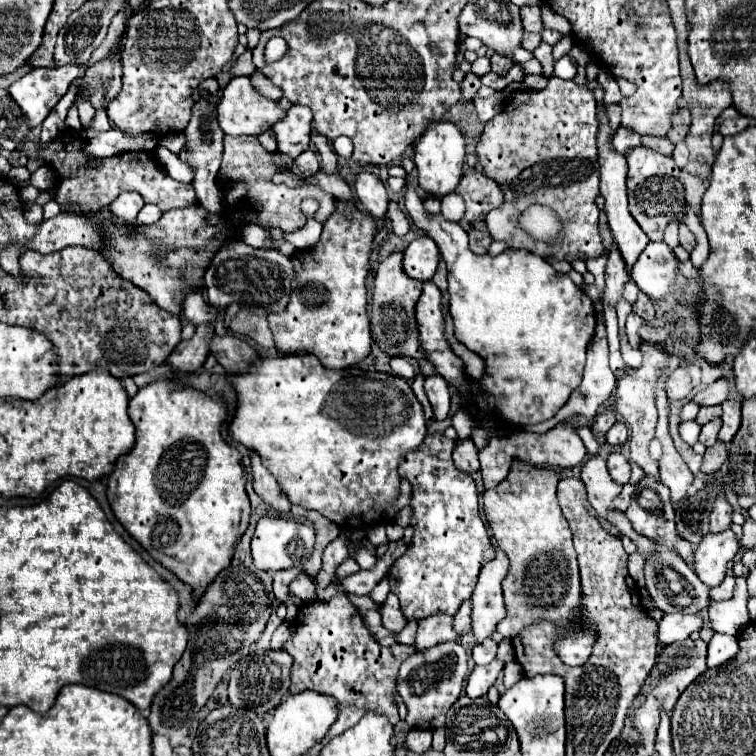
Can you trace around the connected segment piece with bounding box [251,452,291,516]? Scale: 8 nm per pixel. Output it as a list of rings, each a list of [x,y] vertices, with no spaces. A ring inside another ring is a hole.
[[[251,452],[251,464],[253,464],[253,486],[255,492],[269,504],[273,506],[277,512],[281,514],[289,514],[291,504],[287,500],[287,496],[281,492],[281,488],[277,486],[275,478],[271,476],[271,472],[261,464],[259,456],[255,452]]]

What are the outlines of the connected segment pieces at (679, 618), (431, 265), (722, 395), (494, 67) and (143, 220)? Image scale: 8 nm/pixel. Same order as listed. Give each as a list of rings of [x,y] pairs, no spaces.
[[[665,614],[659,622],[657,640],[665,646],[673,642],[683,642],[693,632],[699,632],[703,626],[705,620],[701,614]]]
[[[429,236],[415,238],[403,252],[403,272],[415,280],[431,280],[437,270],[439,248]]]
[[[719,378],[715,380],[711,386],[707,386],[705,390],[697,392],[693,402],[697,406],[715,406],[715,404],[721,404],[727,400],[727,394],[729,394],[729,386],[727,386],[727,380],[725,378]]]
[[[493,54],[493,58],[491,58],[491,72],[499,74],[499,76],[505,76],[511,66],[513,66],[513,60],[503,58],[501,54]]]
[[[145,204],[145,208],[139,212],[137,216],[137,224],[153,224],[161,218],[161,210],[157,210],[157,206],[151,206],[151,204]]]

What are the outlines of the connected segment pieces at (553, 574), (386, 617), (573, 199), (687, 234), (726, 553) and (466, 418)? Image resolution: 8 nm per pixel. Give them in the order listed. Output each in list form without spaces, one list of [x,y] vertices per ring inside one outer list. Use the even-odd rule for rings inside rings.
[[[523,462],[511,466],[509,476],[495,488],[485,490],[483,508],[493,530],[497,546],[509,558],[509,574],[503,580],[503,596],[507,616],[497,624],[497,632],[511,640],[527,626],[547,620],[557,626],[559,640],[555,640],[555,654],[567,666],[581,666],[587,662],[595,632],[581,620],[581,578],[573,550],[571,530],[557,504],[557,474],[551,468],[537,468]]]
[[[389,594],[385,604],[383,604],[383,610],[381,610],[381,616],[383,616],[383,626],[391,632],[391,634],[397,634],[405,628],[407,624],[407,618],[401,614],[401,608],[399,608],[399,598],[395,594]]]
[[[551,76],[543,90],[529,90],[523,94],[525,96],[517,92],[515,98],[507,102],[505,108],[489,124],[485,124],[485,130],[477,144],[477,158],[483,166],[483,172],[489,178],[497,180],[497,184],[503,188],[503,204],[493,208],[485,218],[487,230],[493,240],[501,240],[509,248],[527,248],[539,256],[565,260],[565,262],[573,262],[573,260],[585,262],[585,260],[597,258],[605,252],[601,236],[599,236],[599,226],[597,226],[599,208],[595,204],[595,198],[599,196],[597,114],[595,114],[597,102],[585,86],[575,84],[575,80],[563,80],[557,76]],[[535,202],[541,202],[553,208],[565,222],[565,240],[561,244],[555,244],[555,250],[547,250],[547,244],[529,238],[517,226],[519,214],[529,204],[535,204]]]
[[[679,224],[679,242],[681,242],[681,246],[687,250],[687,252],[693,252],[693,248],[695,248],[695,236],[693,236],[693,232],[685,226],[685,224]]]
[[[723,530],[721,534],[705,534],[695,550],[695,572],[707,586],[717,586],[725,578],[727,562],[733,560],[739,550],[733,530]]]
[[[457,410],[455,416],[453,416],[453,428],[457,430],[457,440],[471,438],[473,418],[469,416],[469,412],[465,412],[465,410]]]

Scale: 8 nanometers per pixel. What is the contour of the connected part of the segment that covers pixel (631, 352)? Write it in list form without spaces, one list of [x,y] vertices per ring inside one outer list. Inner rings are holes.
[[[620,334],[620,351],[625,364],[630,368],[637,368],[641,365],[643,357],[639,349],[630,346],[626,334]]]

